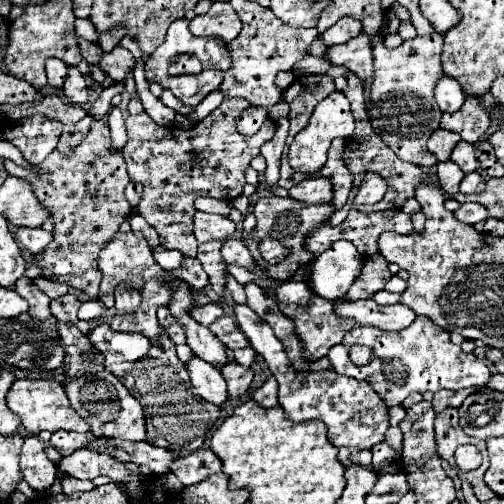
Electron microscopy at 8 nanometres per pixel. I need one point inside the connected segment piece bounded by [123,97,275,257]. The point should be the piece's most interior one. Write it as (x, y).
(159, 158)

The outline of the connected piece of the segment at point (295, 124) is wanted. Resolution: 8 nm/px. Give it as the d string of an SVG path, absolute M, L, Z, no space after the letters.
M301 75L283 93L291 107L291 113L289 113L291 129L287 135L287 145L309 123L315 105L325 97L329 97L333 91L335 91L335 85L329 75Z

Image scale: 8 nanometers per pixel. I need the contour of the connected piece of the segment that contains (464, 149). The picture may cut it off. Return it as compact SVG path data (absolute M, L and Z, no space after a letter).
M459 141L451 153L451 161L461 167L461 171L471 173L477 169L477 157L475 157L475 145L467 141Z

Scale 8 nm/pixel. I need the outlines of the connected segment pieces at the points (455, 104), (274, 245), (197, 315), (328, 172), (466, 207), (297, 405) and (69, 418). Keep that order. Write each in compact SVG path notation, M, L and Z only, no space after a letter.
M447 75L441 77L441 81L435 87L435 99L437 99L441 111L449 111L449 113L459 111L465 103L465 97L467 95L463 93L461 85L453 77L447 77Z
M261 239L259 243L259 253L261 257L271 263L271 265L277 265L283 261L285 255L289 255L289 249L285 245L281 245L277 239Z
M209 303L209 305L197 305L197 307L191 309L189 315L191 315L197 323L209 327L217 317L223 315L223 309L221 309L219 305L213 305L213 303Z
M335 139L329 147L329 159L327 165L321 169L321 175L327 177L333 185L333 207L341 209L347 203L349 191L351 191L351 181L353 175L349 173L349 169L345 167L343 161L343 139Z
M463 203L463 205L455 211L455 217L457 217L461 223L475 225L475 223L487 219L487 211L485 211L485 207L481 207L479 203Z
M235 305L233 309L241 331L247 335L251 347L267 361L271 373L279 383L279 405L283 407L287 419L295 423L309 419L323 421L327 425L327 439L335 447L371 449L373 445L383 441L385 431L389 429L387 407L381 401L381 397L369 387L369 383L337 375L335 371L319 371L319 373L295 371L285 355L283 343L275 337L273 329L247 305Z
M19 379L11 385L9 393L7 393L7 405L11 407L13 413L19 415L21 425L25 427L25 431L29 435L39 435L43 429L47 431L77 431L77 433L87 433L89 425L73 411L63 387L55 381L55 379Z

